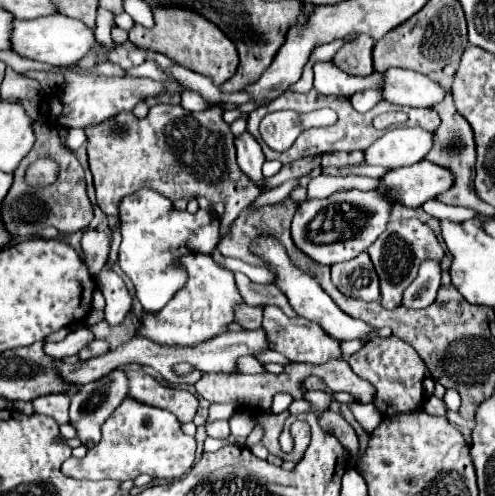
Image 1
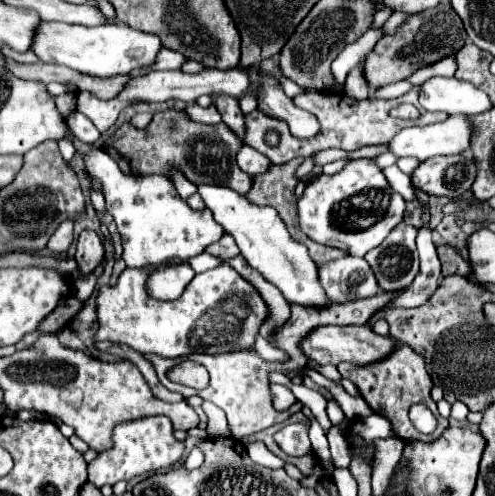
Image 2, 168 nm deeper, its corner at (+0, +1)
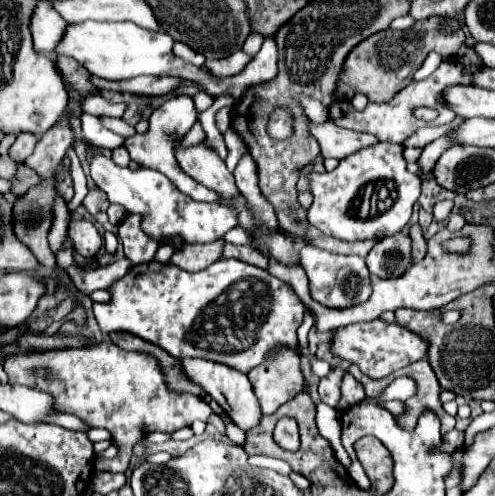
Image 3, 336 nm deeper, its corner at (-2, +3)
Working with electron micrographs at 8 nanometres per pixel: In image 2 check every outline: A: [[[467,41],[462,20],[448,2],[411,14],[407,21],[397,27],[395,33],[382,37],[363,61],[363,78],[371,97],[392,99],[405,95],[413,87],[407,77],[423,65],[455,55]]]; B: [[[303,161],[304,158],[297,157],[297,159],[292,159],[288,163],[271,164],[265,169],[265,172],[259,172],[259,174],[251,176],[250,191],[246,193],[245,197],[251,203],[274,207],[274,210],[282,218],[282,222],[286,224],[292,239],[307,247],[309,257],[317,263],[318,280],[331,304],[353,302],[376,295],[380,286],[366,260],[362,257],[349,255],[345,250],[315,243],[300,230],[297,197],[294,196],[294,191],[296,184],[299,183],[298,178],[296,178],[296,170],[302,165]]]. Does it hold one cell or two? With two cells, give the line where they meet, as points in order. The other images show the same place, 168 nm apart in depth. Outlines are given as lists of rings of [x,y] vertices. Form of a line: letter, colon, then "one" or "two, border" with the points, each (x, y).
A: two, border (406, 79), (397, 80), (371, 92)
B: two, border (347, 255), (332, 259), (317, 264)

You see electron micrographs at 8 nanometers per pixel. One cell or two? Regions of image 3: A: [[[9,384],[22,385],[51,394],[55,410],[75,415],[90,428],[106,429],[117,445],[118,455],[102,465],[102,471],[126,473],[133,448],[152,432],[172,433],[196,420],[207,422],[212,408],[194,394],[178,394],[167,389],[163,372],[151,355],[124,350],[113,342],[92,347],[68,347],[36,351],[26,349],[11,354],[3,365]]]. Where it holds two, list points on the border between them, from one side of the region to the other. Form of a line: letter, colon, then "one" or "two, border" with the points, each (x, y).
A: one

